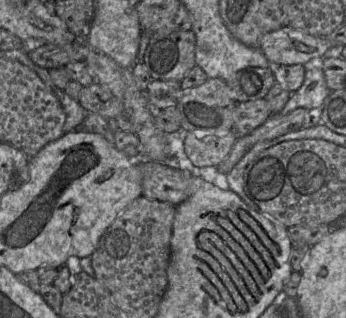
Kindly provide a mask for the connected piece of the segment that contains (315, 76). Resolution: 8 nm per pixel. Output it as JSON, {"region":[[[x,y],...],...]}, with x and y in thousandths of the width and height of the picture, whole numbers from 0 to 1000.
{"region":[[[908,182],[879,201],[882,245],[873,270],[838,302],[803,358],[832,358],[858,340],[893,346],[870,406],[931,393],[934,327],[954,283],[934,223],[934,182]]]}

